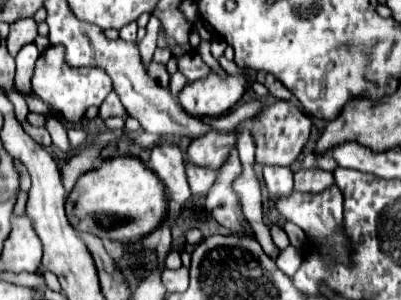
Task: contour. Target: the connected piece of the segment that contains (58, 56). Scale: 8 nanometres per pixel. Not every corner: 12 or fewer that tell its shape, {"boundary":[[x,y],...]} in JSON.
{"boundary":[[63,45],[39,55],[33,93],[83,121],[111,93],[99,67],[67,65]]}

